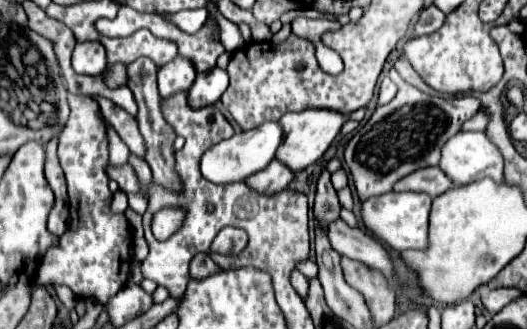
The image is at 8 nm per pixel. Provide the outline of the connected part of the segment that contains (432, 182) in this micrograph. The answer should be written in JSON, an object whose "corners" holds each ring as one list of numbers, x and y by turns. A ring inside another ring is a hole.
{"corners":[[439,167,417,169,393,185,393,191,417,191,427,193,429,197,437,197,451,187,451,179]]}

